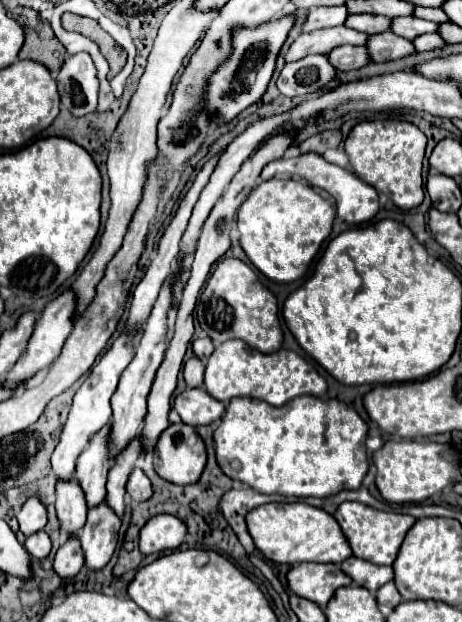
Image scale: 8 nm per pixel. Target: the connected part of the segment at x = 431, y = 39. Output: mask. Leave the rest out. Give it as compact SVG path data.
M421 34L413 40L413 46L417 52L423 52L423 50L433 50L433 48L439 48L443 46L443 38L439 34Z

